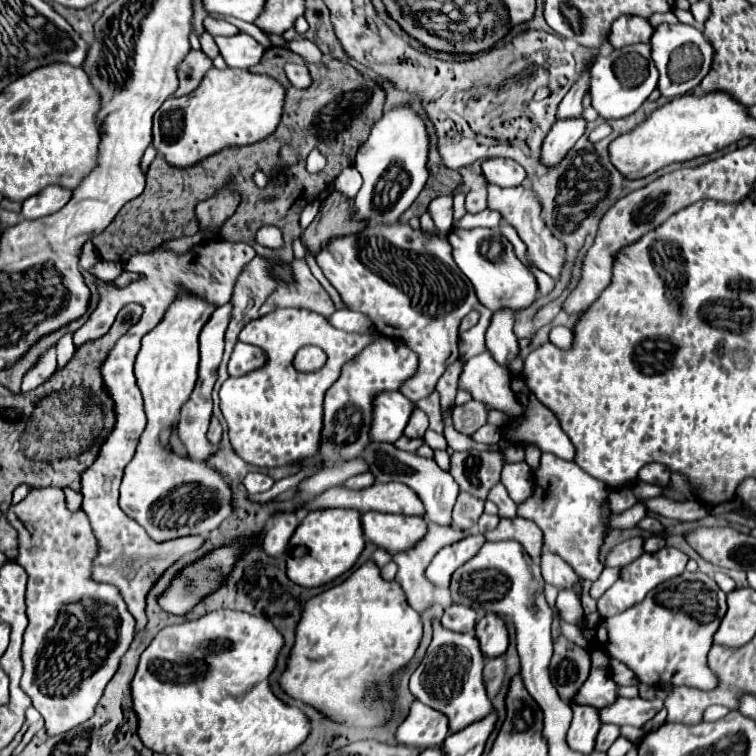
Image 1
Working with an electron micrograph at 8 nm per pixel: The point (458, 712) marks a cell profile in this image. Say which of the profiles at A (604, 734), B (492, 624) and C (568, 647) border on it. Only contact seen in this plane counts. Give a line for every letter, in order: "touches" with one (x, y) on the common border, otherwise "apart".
A: apart
B: touches (479, 646)
C: apart

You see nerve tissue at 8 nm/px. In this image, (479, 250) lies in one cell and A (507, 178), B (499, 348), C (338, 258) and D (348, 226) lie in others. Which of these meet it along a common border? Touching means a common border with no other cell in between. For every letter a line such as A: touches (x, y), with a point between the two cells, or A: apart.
A: apart
B: touches (504, 308)
C: touches (465, 276)
D: apart

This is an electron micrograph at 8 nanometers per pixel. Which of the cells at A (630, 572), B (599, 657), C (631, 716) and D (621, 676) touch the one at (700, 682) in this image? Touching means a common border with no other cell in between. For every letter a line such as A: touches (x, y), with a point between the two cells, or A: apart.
A: touches (644, 596)
B: touches (603, 650)
C: touches (666, 681)
D: touches (627, 666)

